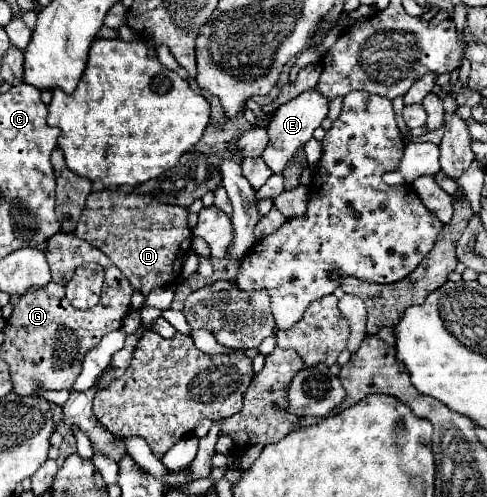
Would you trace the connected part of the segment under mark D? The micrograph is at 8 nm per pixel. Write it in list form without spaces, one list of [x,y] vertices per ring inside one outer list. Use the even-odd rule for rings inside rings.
[[[103,189],[103,191],[93,191],[87,197],[87,205],[81,213],[79,225],[75,235],[91,243],[93,247],[101,249],[109,259],[121,269],[121,273],[129,279],[131,287],[143,295],[149,295],[153,289],[167,287],[175,283],[179,277],[181,265],[185,261],[185,255],[191,249],[191,227],[187,225],[187,209],[175,207],[175,205],[163,205],[157,203],[151,197],[145,195],[135,195],[135,193],[123,193],[123,191],[113,191],[113,189]]]

